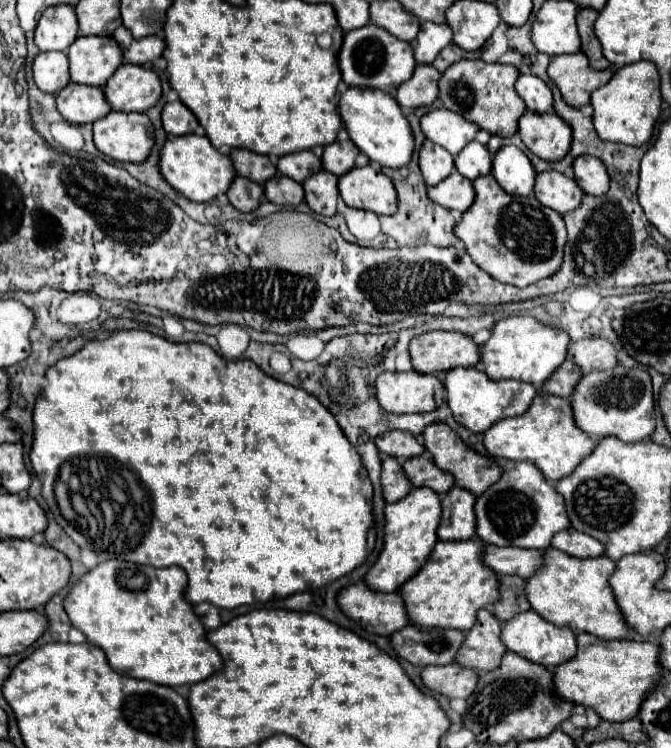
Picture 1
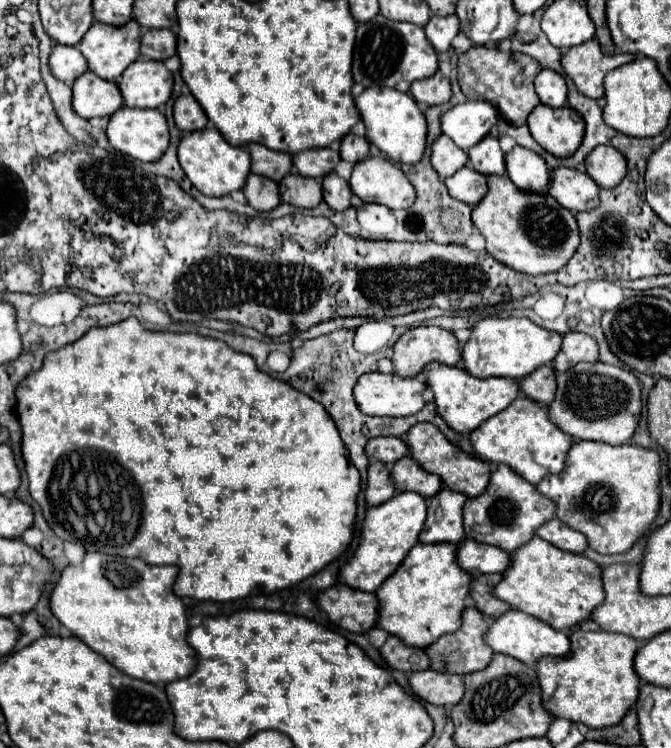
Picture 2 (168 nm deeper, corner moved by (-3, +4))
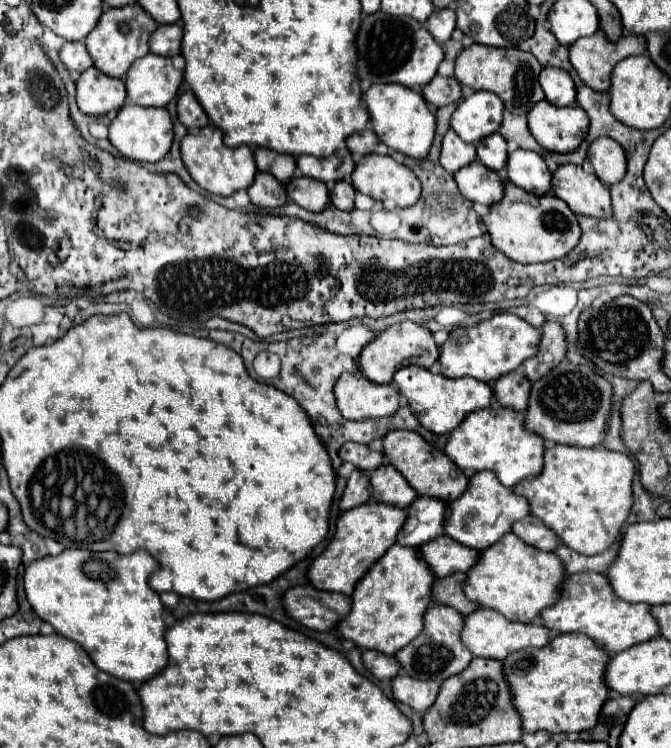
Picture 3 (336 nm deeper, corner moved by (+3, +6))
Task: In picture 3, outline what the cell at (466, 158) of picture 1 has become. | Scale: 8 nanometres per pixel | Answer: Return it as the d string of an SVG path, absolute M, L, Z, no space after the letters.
M491 134L489 138L483 138L477 146L477 160L487 166L489 170L501 172L507 162L507 146L501 134Z

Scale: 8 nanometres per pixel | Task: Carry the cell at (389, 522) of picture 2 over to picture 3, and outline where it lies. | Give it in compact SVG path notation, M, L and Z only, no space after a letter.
M367 502L353 510L347 510L337 520L337 532L329 542L327 550L317 556L307 572L309 582L317 590L353 594L357 582L367 574L367 570L397 542L397 530L405 524L405 510L393 504Z

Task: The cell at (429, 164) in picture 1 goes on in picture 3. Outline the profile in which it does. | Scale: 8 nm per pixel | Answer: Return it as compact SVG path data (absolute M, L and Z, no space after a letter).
M449 130L441 144L439 162L447 172L457 172L461 166L467 166L475 160L475 144L463 142L453 130Z

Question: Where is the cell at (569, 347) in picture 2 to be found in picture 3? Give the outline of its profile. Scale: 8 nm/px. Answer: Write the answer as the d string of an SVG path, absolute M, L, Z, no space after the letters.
M545 322L541 332L543 332L543 338L541 338L541 346L539 346L539 352L529 358L527 362L523 362L521 370L523 374L535 382L539 380L541 376L545 376L549 370L553 370L553 366L557 366L565 356L567 356L567 338L565 338L565 332L563 332L563 326L559 322Z

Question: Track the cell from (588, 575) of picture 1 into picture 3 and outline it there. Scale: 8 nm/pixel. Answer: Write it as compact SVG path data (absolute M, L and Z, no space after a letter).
M505 534L501 542L489 546L481 560L467 572L465 582L465 594L469 594L469 600L479 602L481 606L489 606L499 610L505 618L513 622L525 622L529 624L533 618L541 616L541 610L545 606L551 606L557 602L557 582L561 578L567 578L565 570L561 570L561 562L557 562L557 556L553 552L543 552L533 546L525 546L521 538L515 538L515 534Z

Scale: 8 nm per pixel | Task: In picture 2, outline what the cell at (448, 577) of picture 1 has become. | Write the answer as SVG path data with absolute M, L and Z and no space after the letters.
M415 544L399 568L377 588L379 618L375 628L397 636L403 644L425 648L439 636L459 628L463 602L469 596L471 576L457 568L453 544Z

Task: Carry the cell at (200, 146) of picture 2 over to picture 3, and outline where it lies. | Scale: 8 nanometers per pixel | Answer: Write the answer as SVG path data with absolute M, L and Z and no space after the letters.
M207 124L199 132L191 132L181 140L181 158L185 168L189 170L191 178L207 192L217 194L217 196L231 196L233 192L241 188L249 188L257 166L253 160L253 150L249 146L239 146L239 148L227 148L221 140L221 130L213 124Z

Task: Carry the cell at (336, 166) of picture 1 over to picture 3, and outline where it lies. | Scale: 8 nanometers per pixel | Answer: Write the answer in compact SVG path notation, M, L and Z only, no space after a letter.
M363 130L363 132L351 134L351 136L347 138L347 148L349 148L349 152L351 152L353 156L361 158L361 156L373 152L373 148L375 148L377 142L379 142L379 140L377 140L377 136L375 136L373 130Z

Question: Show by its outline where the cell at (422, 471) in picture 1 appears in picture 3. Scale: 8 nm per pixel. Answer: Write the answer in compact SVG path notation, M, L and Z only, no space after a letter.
M381 464L375 472L371 472L371 486L373 486L373 500L389 502L401 508L407 508L417 492L405 482L405 476L393 464Z

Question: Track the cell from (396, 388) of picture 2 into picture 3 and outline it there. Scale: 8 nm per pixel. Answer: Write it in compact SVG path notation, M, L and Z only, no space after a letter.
M341 374L335 384L337 408L347 420L383 418L399 410L397 388L393 384L369 382L365 376Z

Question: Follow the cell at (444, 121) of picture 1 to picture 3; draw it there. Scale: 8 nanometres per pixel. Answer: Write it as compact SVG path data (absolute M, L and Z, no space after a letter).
M471 92L455 108L451 116L451 130L455 130L465 142L479 142L493 134L501 126L503 102L491 92Z

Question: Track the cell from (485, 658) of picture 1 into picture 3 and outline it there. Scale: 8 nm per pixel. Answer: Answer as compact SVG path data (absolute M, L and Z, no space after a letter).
M433 604L431 608L425 614L423 632L411 644L407 644L403 650L397 652L397 660L403 666L401 674L421 678L421 680L433 678L437 682L443 682L445 678L465 670L465 666L469 666L469 662L473 660L473 654L461 642L461 630L463 630L463 624L465 624L465 616L457 614L457 610L453 610L451 606Z

